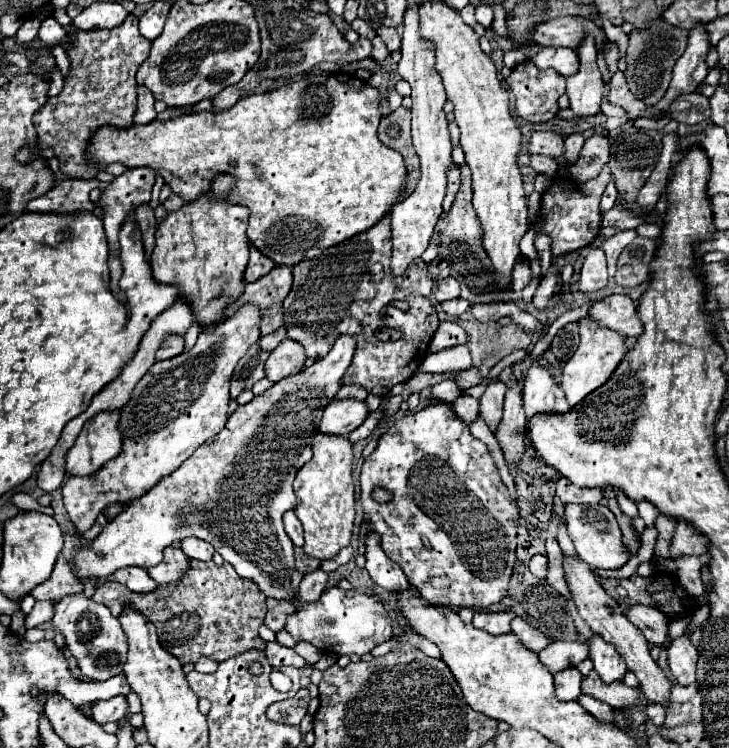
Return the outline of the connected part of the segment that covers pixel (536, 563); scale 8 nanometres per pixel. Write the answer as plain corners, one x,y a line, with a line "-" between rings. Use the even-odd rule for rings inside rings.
534,554
530,560
530,572
538,578
546,578
548,576
548,560
542,554

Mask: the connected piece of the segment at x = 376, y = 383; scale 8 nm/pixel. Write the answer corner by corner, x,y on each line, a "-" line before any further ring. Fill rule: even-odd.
390,216
320,256
296,264
294,284
282,310
286,336
298,340
312,360
326,356
338,336
350,334
356,340
356,352
342,384
358,384
370,394
388,396
392,386
418,372
440,320
430,300
432,278
426,264
412,262
402,276
392,276
386,262
388,250
372,250
372,246
390,246
-
400,304
408,304
408,310
396,308
-
382,326
402,332
402,338
396,342
378,340
372,332

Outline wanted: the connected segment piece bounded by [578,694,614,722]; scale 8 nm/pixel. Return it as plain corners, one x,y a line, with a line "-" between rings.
582,694
582,696
578,698
578,702
580,702
590,714
594,714
598,720
606,720
606,722
612,722
612,720
614,720
614,712
612,712
612,708
610,708
608,704
602,704
602,702
586,696
586,694

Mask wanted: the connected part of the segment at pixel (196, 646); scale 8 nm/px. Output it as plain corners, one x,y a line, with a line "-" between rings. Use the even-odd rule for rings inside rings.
190,560
190,566
180,580
168,582
168,584
158,584
156,590
146,592
146,594
130,592
130,590
120,586
116,602
108,604
108,608
114,616
120,616
122,604
132,604
150,622
154,622
162,648
168,650
172,656
176,656
182,664
196,662
202,656
208,656
212,660
222,662
222,660
228,660
240,652
246,652
252,648
258,648
258,650
264,648
264,640
258,636
258,628
264,624
264,614
266,614
264,596
262,596
262,592
258,592
258,586
252,580
238,576
234,566
228,562
216,566
214,562

